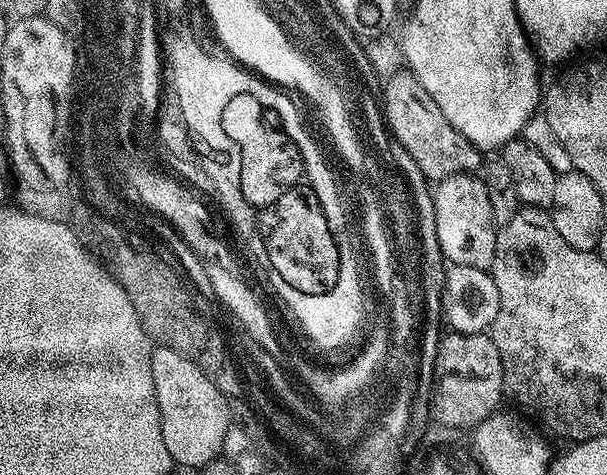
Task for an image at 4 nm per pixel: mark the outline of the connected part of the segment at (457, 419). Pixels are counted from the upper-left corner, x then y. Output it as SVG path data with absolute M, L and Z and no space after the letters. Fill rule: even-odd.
M448 332L440 340L436 351L434 384L431 389L437 393L430 404L430 418L447 429L474 430L483 420L500 408L499 400L504 400L505 390L503 388L503 364L501 355L497 355L497 343L486 332L482 333L456 333Z

